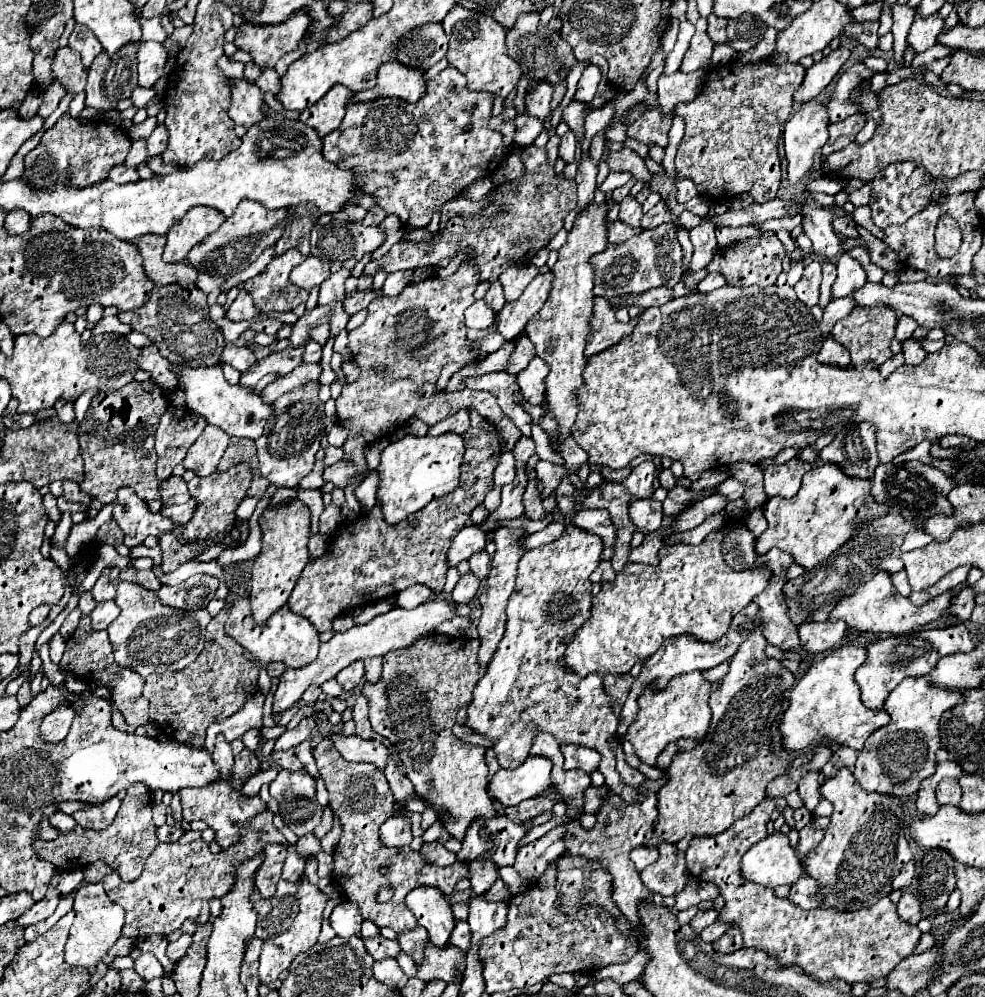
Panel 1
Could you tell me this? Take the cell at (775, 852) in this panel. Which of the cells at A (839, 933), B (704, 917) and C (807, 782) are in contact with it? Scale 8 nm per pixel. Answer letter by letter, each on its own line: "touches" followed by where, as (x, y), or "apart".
A: touches (742, 873)
B: apart
C: apart

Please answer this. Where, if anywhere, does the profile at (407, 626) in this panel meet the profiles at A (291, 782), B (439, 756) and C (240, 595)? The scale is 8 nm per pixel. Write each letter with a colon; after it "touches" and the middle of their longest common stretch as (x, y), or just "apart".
A: apart
B: touches (410, 645)
C: touches (309, 662)

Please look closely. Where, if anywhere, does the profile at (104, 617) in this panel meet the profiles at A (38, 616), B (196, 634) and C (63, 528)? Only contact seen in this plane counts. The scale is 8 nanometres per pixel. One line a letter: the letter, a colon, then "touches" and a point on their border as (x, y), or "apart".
A: apart
B: touches (118, 613)
C: apart

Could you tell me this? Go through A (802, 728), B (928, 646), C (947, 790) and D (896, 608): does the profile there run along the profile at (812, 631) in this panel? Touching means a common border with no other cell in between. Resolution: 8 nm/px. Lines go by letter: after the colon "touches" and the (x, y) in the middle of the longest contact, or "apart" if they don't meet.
A: touches (831, 648)
B: apart
C: apart
D: touches (839, 619)

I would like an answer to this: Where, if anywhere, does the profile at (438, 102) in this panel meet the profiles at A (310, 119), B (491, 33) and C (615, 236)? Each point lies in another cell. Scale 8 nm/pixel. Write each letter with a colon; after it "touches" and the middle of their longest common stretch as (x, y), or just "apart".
A: touches (342, 119)
B: touches (466, 82)
C: apart

